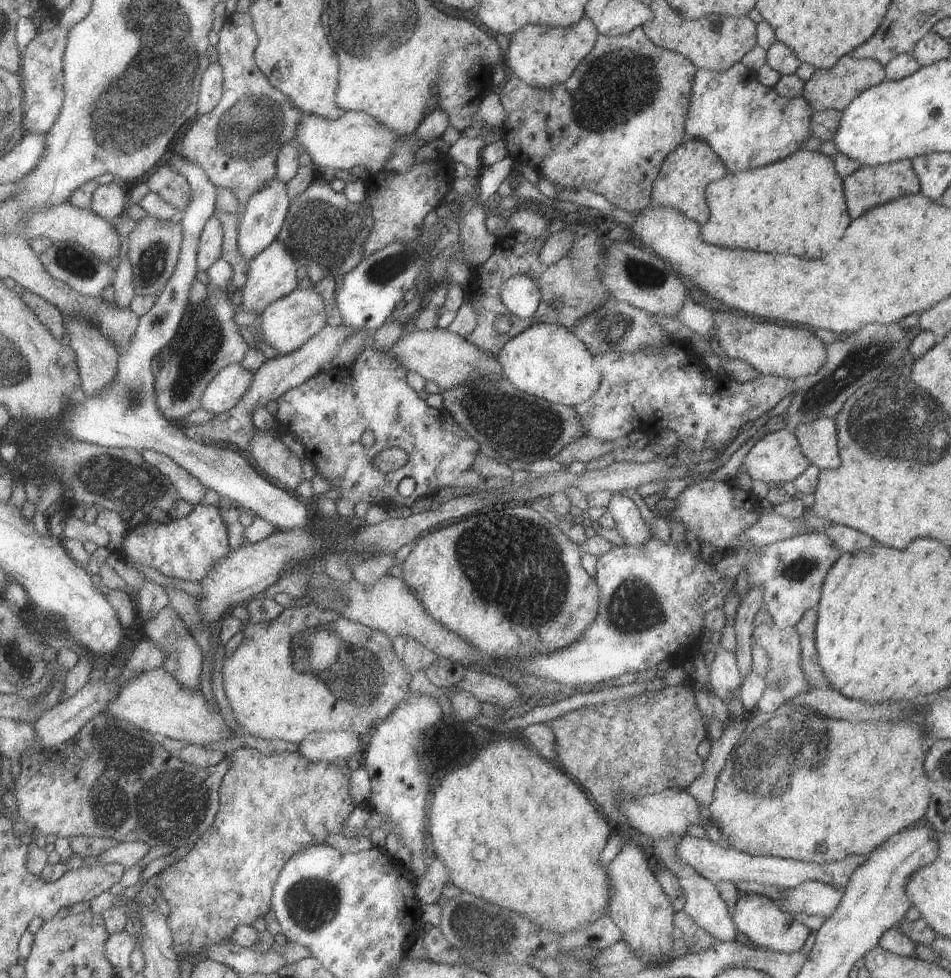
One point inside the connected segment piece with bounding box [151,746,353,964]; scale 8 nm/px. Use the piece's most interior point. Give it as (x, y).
(269, 807)

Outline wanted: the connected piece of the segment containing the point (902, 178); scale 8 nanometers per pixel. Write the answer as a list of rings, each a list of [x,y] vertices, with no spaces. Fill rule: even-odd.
[[[903,159],[877,166],[861,165],[842,180],[847,202],[849,218],[861,216],[867,208],[879,206],[883,202],[895,200],[900,196],[914,195],[920,192],[919,181],[910,160]]]

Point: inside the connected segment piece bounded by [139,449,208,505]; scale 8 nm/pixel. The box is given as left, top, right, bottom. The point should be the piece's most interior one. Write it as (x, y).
(188, 488)

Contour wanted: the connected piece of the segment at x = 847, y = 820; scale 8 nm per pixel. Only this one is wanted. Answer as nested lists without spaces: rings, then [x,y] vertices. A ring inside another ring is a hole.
[[[789,704],[779,705],[771,714],[755,711],[752,719],[747,721],[746,730],[742,731],[742,735],[735,741],[735,746],[731,748],[723,768],[716,776],[712,802],[707,806],[710,818],[731,848],[750,855],[769,855],[815,864],[840,861],[849,855],[868,855],[892,834],[923,821],[928,805],[929,782],[922,769],[922,758],[927,747],[930,746],[930,739],[927,738],[926,731],[925,734],[921,734],[920,730],[919,724],[907,720],[877,722],[877,724],[867,724],[867,722],[847,724],[843,720],[829,720],[814,710]]]

